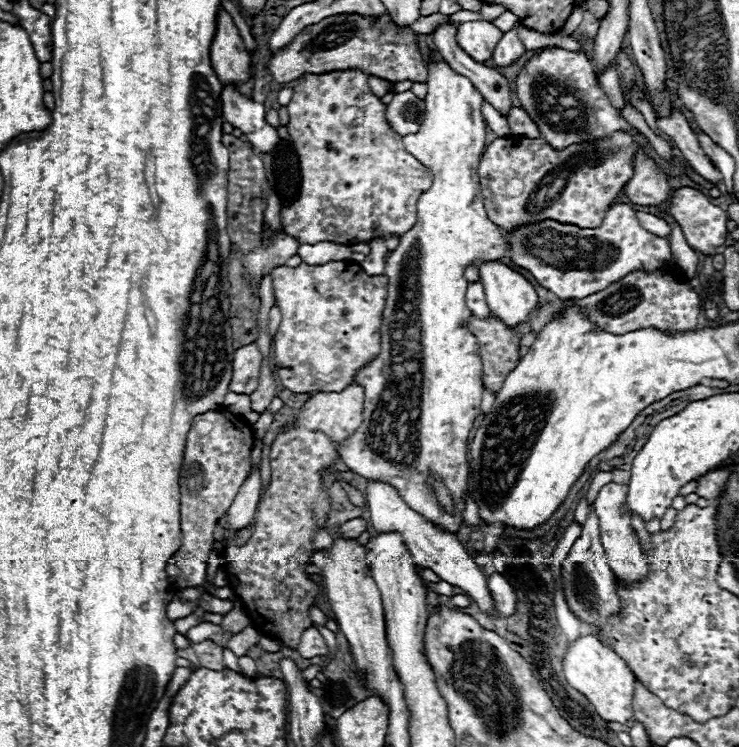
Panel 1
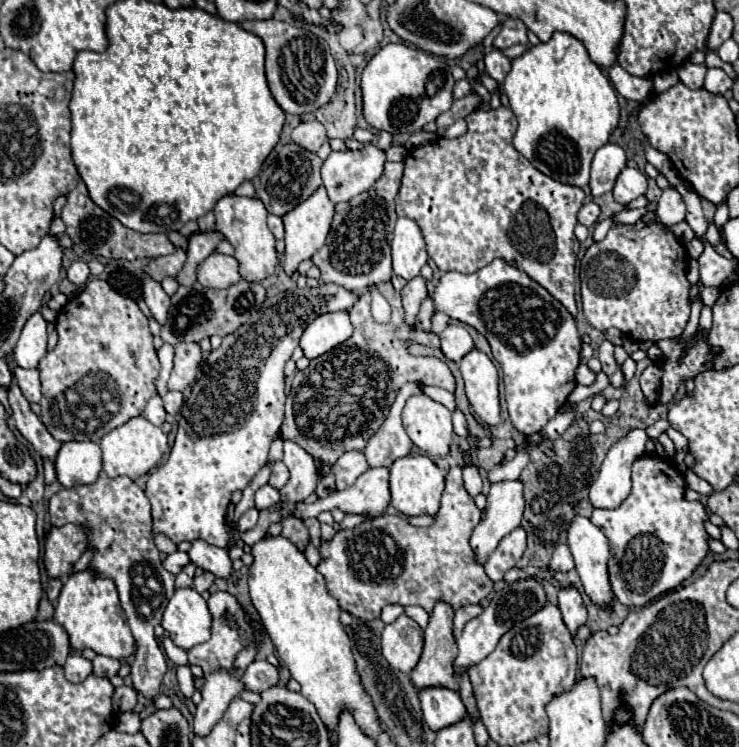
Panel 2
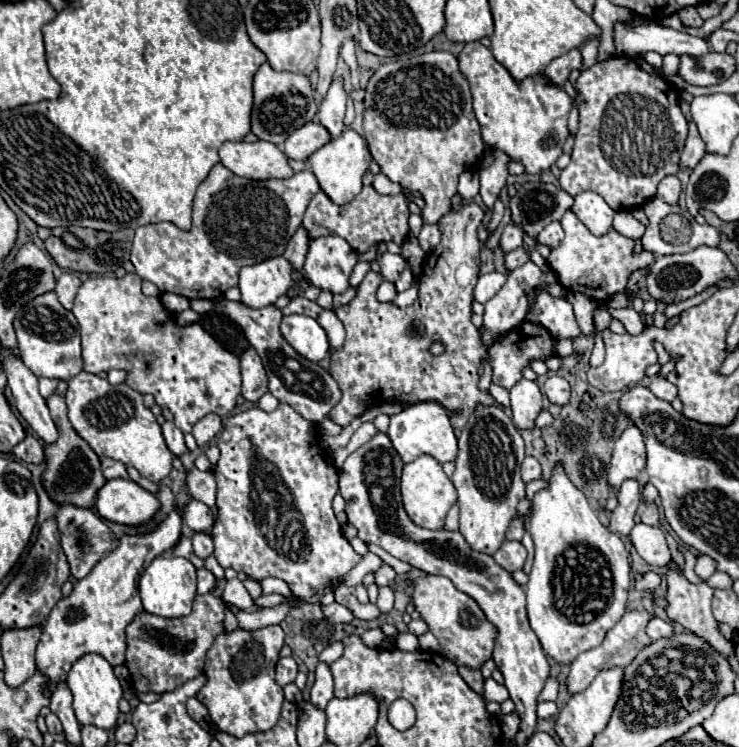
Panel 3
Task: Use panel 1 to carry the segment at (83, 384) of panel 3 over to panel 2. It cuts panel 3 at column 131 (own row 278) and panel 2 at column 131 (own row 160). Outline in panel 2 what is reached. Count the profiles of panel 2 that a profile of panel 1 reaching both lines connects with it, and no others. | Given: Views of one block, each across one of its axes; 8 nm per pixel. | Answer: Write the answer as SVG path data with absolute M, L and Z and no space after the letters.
M138 416L130 422L126 422L124 426L114 428L106 436L102 436L100 448L102 448L102 456L104 456L104 472L110 478L128 476L128 478L136 480L138 476L144 476L146 472L150 472L160 462L164 452L168 452L168 438L158 426L154 426L146 418Z

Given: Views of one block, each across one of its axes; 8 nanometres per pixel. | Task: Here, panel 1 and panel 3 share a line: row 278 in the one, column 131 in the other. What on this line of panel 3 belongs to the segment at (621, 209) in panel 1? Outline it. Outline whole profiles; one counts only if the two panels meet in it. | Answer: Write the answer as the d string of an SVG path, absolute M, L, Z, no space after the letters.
M178 508L178 510L172 510L168 514L168 518L158 526L158 530L154 530L150 534L124 536L120 540L118 548L114 552L110 552L106 558L102 558L86 578L78 580L68 598L62 598L54 606L54 610L46 618L46 624L42 628L42 636L40 636L40 642L38 642L38 648L36 648L36 668L44 676L48 676L48 684L44 686L44 696L50 698L50 688L54 688L54 684L64 682L68 672L70 672L70 666L78 658L82 658L84 654L100 654L112 666L124 664L124 660L126 660L126 634L124 634L124 630L130 624L130 620L142 610L138 580L140 580L142 572L148 568L148 564L156 556L162 556L162 554L166 554L166 552L170 552L174 548L174 544L180 540L180 530L182 530L182 510Z

